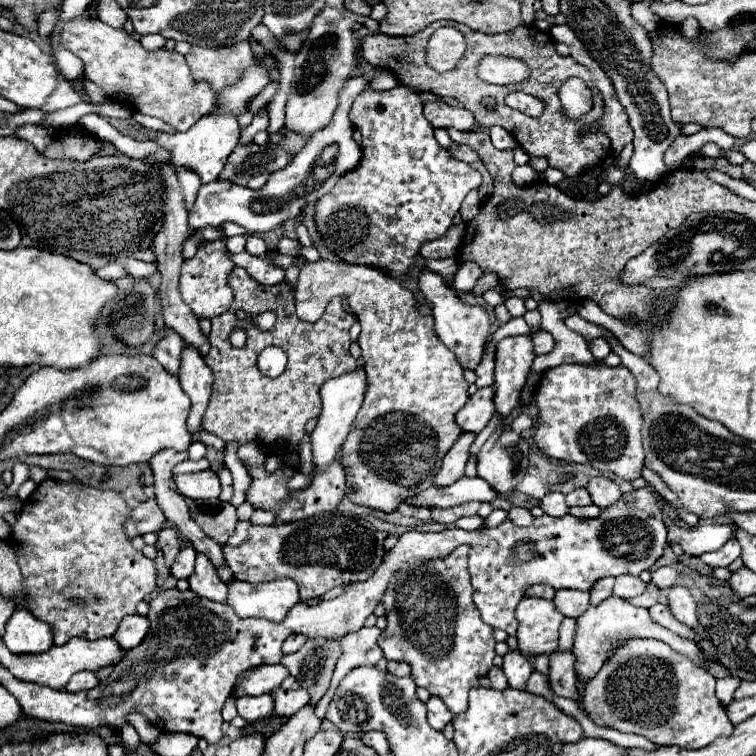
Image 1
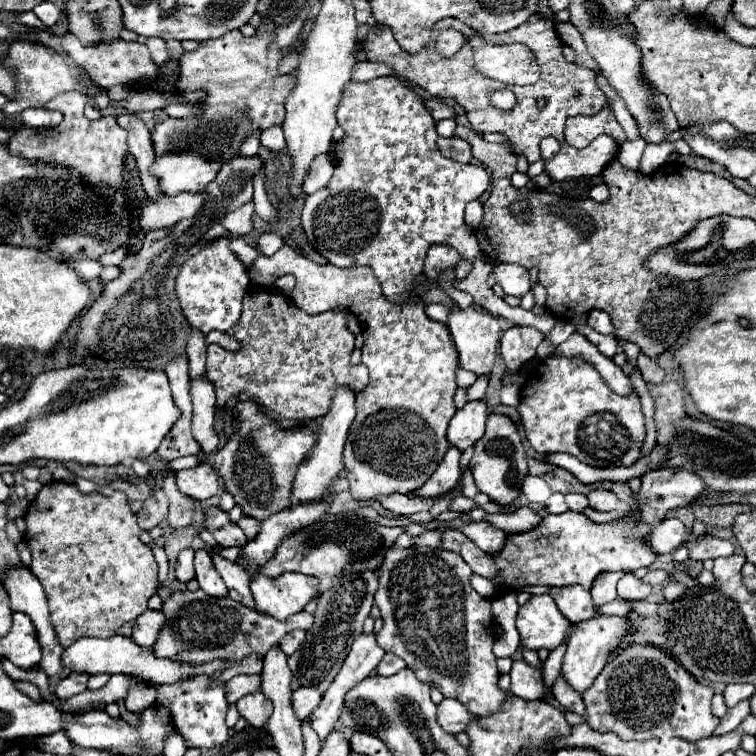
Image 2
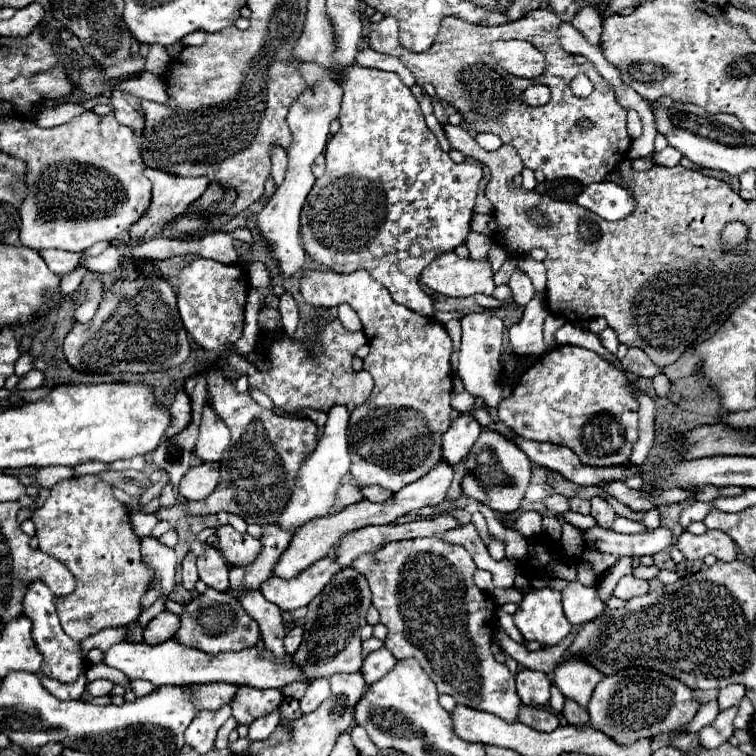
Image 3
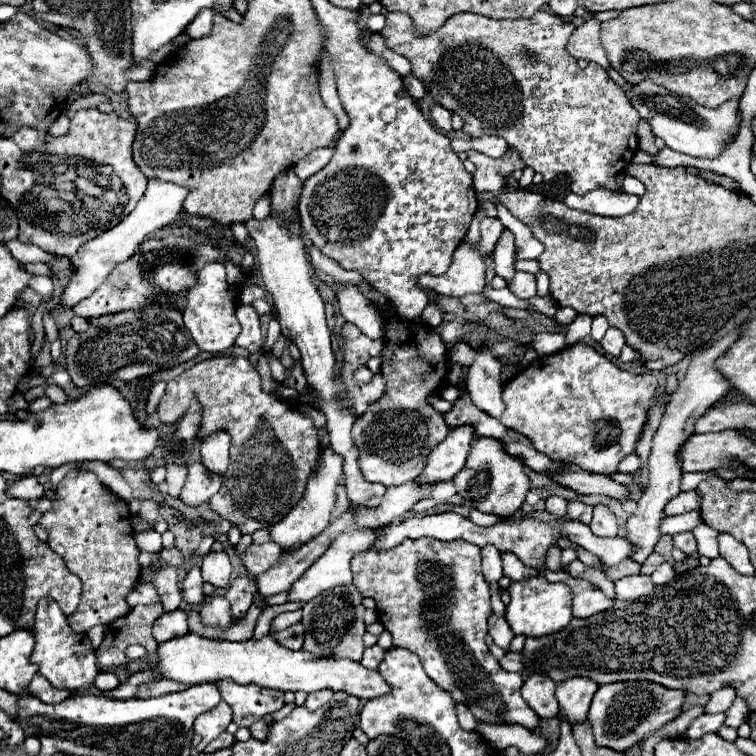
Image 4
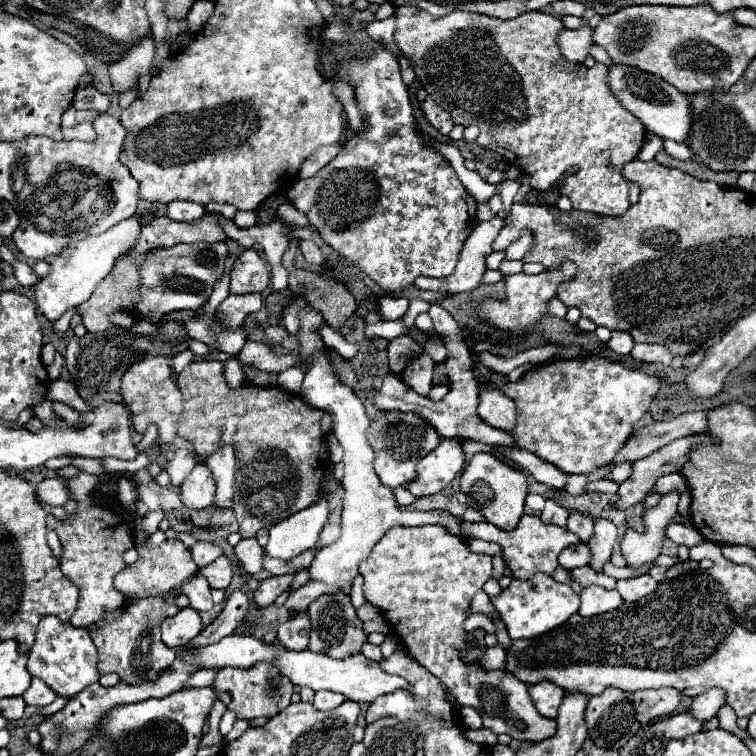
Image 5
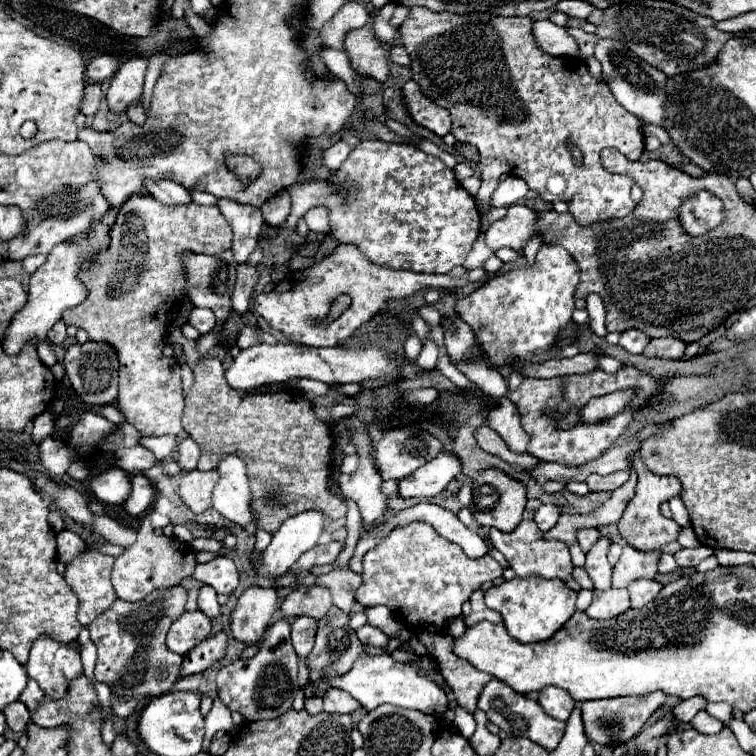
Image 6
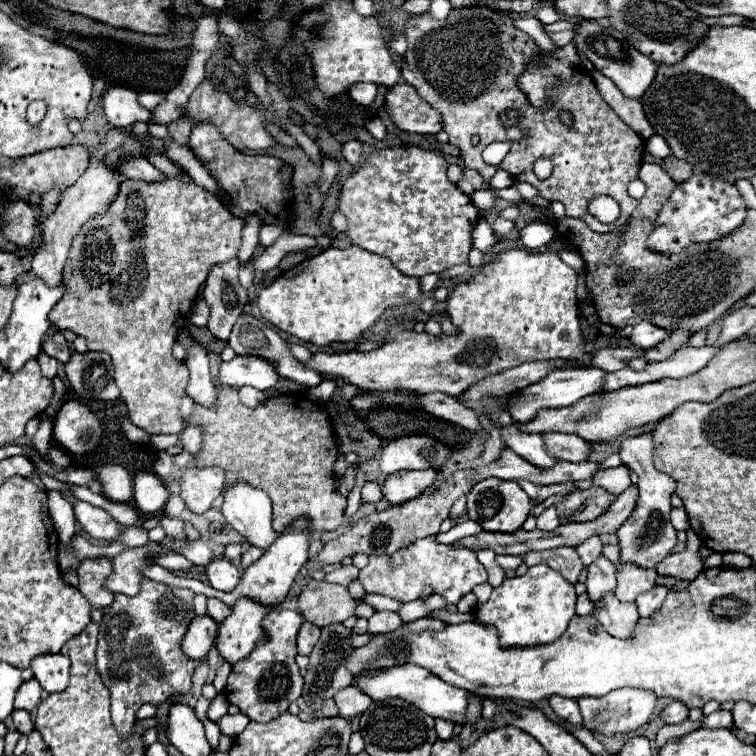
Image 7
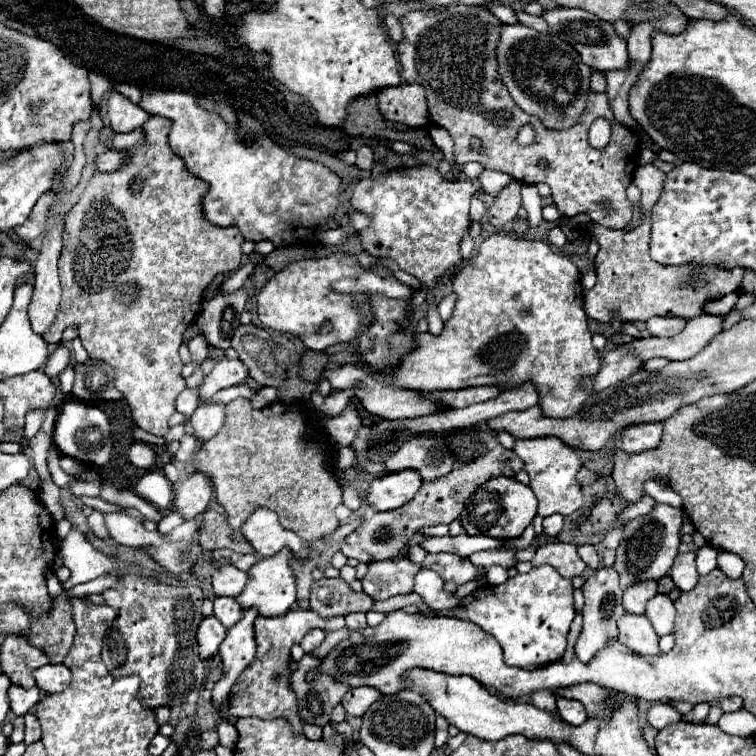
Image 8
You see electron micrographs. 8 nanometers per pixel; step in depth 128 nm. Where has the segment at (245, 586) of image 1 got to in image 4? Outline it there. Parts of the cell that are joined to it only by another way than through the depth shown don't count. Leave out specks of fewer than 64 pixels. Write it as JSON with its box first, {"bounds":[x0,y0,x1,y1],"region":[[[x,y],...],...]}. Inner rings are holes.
{"bounds":[288,528,374,604],"region":[[[364,528],[364,530],[354,530],[354,532],[348,532],[348,534],[342,534],[338,536],[332,546],[292,584],[292,588],[288,590],[288,602],[300,602],[300,604],[306,604],[310,602],[314,596],[318,596],[322,590],[328,590],[328,588],[334,588],[334,586],[342,586],[342,584],[350,584],[352,582],[352,572],[350,572],[350,560],[354,554],[358,552],[364,552],[370,548],[370,544],[374,542],[374,532],[372,528]]]}

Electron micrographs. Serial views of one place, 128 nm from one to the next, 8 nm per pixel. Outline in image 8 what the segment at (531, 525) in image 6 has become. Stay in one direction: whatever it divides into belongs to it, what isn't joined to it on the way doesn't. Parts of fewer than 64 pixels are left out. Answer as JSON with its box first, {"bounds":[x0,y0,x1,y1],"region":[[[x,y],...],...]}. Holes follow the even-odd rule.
{"bounds":[532,542,586,578],"region":[[[566,542],[540,546],[532,558],[532,566],[542,566],[542,564],[550,564],[564,578],[576,578],[586,568],[582,558],[576,554],[576,544],[566,544]]]}

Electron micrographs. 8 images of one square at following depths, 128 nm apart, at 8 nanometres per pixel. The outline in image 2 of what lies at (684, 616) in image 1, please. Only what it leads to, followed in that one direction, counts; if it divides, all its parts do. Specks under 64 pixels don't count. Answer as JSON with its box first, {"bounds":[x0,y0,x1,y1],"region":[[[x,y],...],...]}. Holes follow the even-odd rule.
{"bounds":[664,582,686,602],"region":[[[670,582],[670,584],[664,586],[664,600],[676,602],[676,600],[680,600],[680,596],[684,596],[684,592],[686,592],[686,586],[684,584]]]}

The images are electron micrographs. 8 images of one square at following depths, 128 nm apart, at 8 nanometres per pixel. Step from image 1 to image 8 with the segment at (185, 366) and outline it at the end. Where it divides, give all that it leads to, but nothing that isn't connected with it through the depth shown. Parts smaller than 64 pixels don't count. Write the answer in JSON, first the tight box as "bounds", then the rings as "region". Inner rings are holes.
{"bounds":[240,508,308,558],"region":[[[256,508],[242,524],[240,532],[260,556],[274,556],[282,548],[290,548],[298,558],[308,556],[308,546],[294,532],[282,528],[276,512],[270,508]]]}

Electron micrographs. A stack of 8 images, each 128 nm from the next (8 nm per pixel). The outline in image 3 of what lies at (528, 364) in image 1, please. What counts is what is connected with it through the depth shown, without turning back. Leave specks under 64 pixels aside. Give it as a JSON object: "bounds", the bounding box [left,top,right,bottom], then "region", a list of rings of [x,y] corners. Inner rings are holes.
{"bounds":[462,296,548,514],"region":[[[534,296],[522,312],[522,318],[518,324],[510,326],[508,338],[512,352],[518,356],[540,356],[544,352],[544,338],[542,338],[542,326],[544,318],[548,316],[546,300],[542,296]],[[484,430],[466,456],[466,468],[468,474],[462,482],[466,496],[476,498],[498,514],[510,514],[520,508],[526,486],[530,484],[530,460],[510,438],[496,430]]]}

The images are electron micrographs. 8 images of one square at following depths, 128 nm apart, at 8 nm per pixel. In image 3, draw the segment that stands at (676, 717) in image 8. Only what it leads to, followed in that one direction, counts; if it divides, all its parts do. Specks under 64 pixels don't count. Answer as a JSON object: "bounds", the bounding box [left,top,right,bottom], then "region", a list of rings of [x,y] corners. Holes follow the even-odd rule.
{"bounds":[718,684,746,710],"region":[[[730,684],[730,686],[722,688],[720,694],[718,694],[720,710],[726,710],[730,706],[738,706],[744,696],[746,696],[746,688],[742,684]]]}

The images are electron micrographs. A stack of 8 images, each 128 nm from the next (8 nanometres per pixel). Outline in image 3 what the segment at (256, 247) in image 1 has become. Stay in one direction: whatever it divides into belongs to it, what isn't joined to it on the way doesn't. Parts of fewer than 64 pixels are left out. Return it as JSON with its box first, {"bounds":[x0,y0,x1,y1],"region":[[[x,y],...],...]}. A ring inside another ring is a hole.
{"bounds":[248,262,452,492],"region":[[[262,262],[248,264],[248,278],[250,278],[252,288],[256,288],[256,290],[270,290],[270,286],[272,286],[272,276]],[[306,270],[300,278],[300,294],[306,304],[318,308],[334,308],[340,304],[350,304],[364,324],[364,334],[368,338],[370,352],[364,358],[364,370],[374,378],[374,390],[364,404],[360,404],[348,426],[350,438],[350,472],[358,486],[382,486],[398,492],[402,486],[420,480],[442,460],[440,438],[450,426],[450,394],[452,394],[452,340],[446,328],[428,316],[420,316],[392,300],[388,290],[376,282],[366,270],[356,270],[350,274],[336,274],[332,270]]]}

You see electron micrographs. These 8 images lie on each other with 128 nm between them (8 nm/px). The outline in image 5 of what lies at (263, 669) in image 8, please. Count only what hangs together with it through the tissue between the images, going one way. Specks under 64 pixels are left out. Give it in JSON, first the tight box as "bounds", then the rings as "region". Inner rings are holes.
{"bounds":[184,664,294,720],"region":[[[258,664],[248,670],[236,670],[236,668],[222,668],[218,672],[212,670],[198,670],[194,676],[188,678],[184,688],[200,688],[200,686],[214,686],[218,692],[218,698],[236,714],[240,720],[254,720],[258,716],[276,716],[290,704],[290,696],[294,692],[294,686],[290,684],[288,678],[280,676],[274,666],[268,664]]]}

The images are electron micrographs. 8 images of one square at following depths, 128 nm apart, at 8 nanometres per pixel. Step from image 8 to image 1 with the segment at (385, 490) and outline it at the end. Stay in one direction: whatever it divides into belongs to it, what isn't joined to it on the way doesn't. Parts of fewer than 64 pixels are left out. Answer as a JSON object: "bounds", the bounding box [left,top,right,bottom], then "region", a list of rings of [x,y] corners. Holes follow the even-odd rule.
{"bounds":[456,386,494,432],"region":[[[486,386],[480,388],[474,396],[470,396],[464,408],[460,408],[460,412],[456,414],[456,422],[466,432],[480,432],[494,416],[494,412],[494,388]]]}

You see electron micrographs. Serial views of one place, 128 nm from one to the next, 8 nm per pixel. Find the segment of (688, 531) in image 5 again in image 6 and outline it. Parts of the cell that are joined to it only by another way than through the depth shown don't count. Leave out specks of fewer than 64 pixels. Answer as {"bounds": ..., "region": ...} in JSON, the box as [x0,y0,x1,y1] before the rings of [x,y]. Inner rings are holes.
{"bounds":[618,454,682,550],"region":[[[640,454],[632,460],[632,466],[636,468],[638,472],[638,486],[636,486],[636,496],[628,502],[620,522],[618,522],[618,530],[620,530],[620,536],[632,544],[634,548],[638,550],[656,550],[656,548],[662,548],[664,544],[672,542],[678,538],[680,534],[680,526],[670,520],[670,518],[664,518],[660,512],[658,512],[658,506],[662,502],[668,502],[670,498],[678,496],[682,492],[682,484],[680,480],[676,480],[674,476],[656,476],[652,474],[644,462],[640,460]]]}

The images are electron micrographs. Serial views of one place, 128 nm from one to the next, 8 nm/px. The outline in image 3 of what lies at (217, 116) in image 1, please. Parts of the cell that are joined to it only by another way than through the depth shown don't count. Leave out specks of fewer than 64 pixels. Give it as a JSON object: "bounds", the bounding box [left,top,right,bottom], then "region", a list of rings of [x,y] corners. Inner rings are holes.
{"bounds":[130,168,210,240],"region":[[[144,168],[144,174],[150,182],[154,182],[152,188],[152,204],[146,212],[146,216],[142,216],[132,228],[130,228],[130,238],[132,240],[148,240],[152,234],[156,234],[160,228],[164,228],[168,222],[174,220],[174,216],[180,216],[186,206],[190,202],[194,202],[196,198],[202,196],[202,192],[208,188],[210,180],[206,176],[196,176],[196,178],[186,178],[186,176],[172,176],[170,172],[160,172],[160,170],[152,170],[152,168]]]}

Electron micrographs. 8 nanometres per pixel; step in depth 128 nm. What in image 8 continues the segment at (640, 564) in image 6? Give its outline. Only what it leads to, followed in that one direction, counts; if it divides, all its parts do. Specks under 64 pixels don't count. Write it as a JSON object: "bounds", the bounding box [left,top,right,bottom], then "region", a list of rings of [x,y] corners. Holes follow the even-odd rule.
{"bounds":[624,580,658,614],"region":[[[646,580],[646,582],[640,582],[640,584],[628,586],[624,590],[624,608],[626,608],[626,612],[644,614],[644,606],[654,594],[658,594],[654,580]]]}

